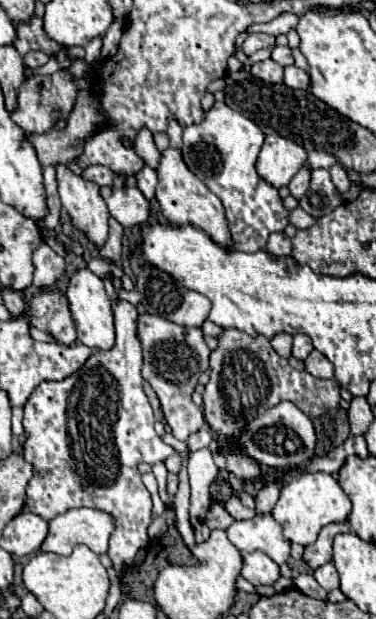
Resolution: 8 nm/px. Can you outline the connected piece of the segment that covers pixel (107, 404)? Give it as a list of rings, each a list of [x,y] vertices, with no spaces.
[[[125,299],[113,301],[115,315],[115,347],[111,351],[95,351],[87,363],[73,375],[63,381],[47,381],[41,383],[31,399],[25,403],[23,427],[29,433],[23,455],[35,467],[35,475],[27,487],[27,509],[39,515],[45,521],[55,519],[57,515],[75,509],[75,507],[91,507],[99,511],[107,511],[115,517],[117,529],[109,543],[109,557],[113,561],[115,571],[129,569],[133,565],[135,555],[147,545],[147,527],[151,521],[151,495],[145,489],[139,473],[139,463],[153,465],[155,461],[163,461],[175,453],[175,449],[159,439],[153,431],[155,417],[153,409],[143,393],[143,349],[137,337],[137,309]]]

